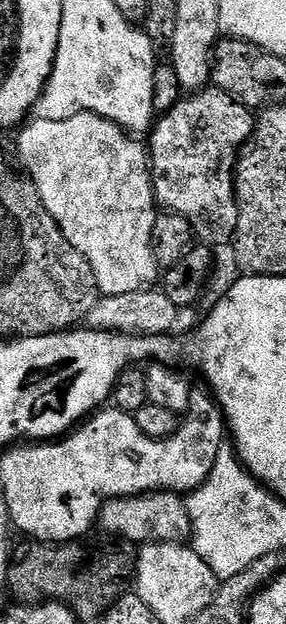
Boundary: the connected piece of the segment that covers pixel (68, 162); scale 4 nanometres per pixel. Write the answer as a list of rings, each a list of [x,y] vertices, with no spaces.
[[[92,112],[61,118],[61,122],[35,118],[23,130],[19,136],[19,156],[28,168],[29,179],[37,186],[45,210],[53,214],[67,241],[82,254],[89,266],[93,266],[100,293],[103,296],[116,296],[156,287],[161,280],[161,265],[155,256],[155,247],[151,245],[157,219],[157,201],[153,157],[148,145],[144,141],[142,144],[139,141],[142,139],[136,138],[120,124]]]

